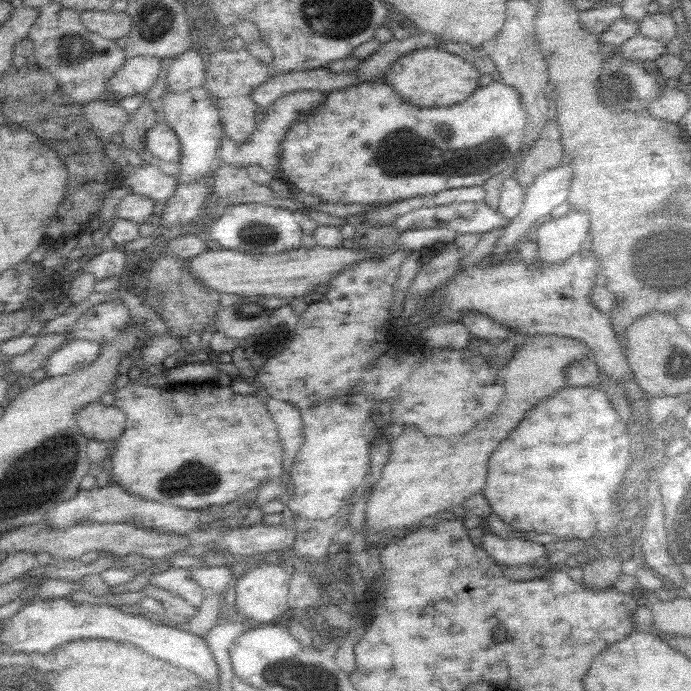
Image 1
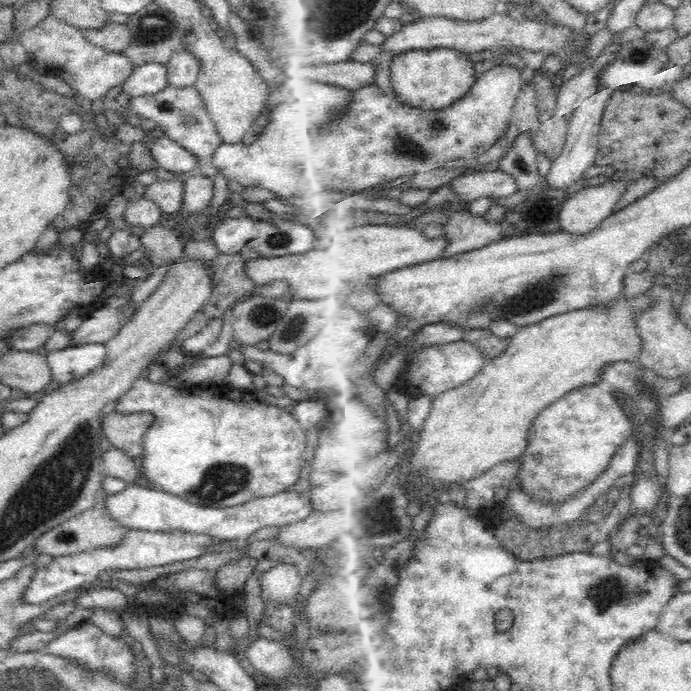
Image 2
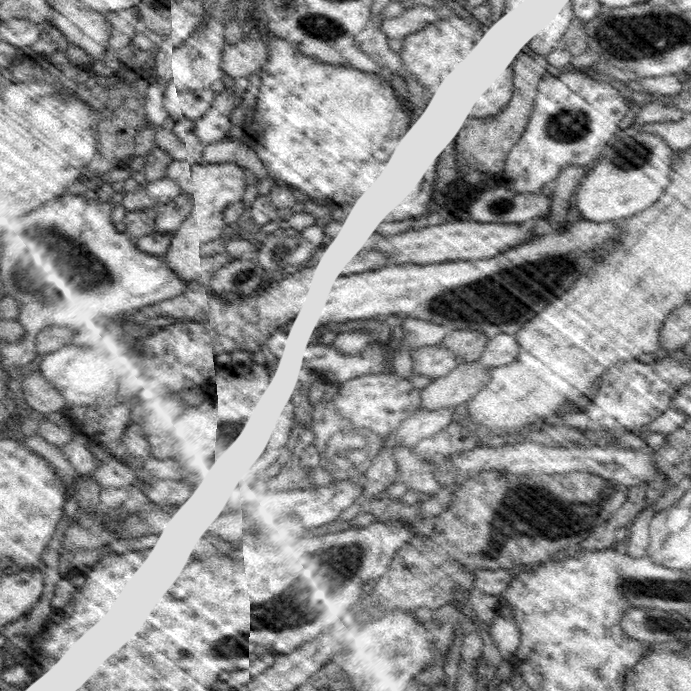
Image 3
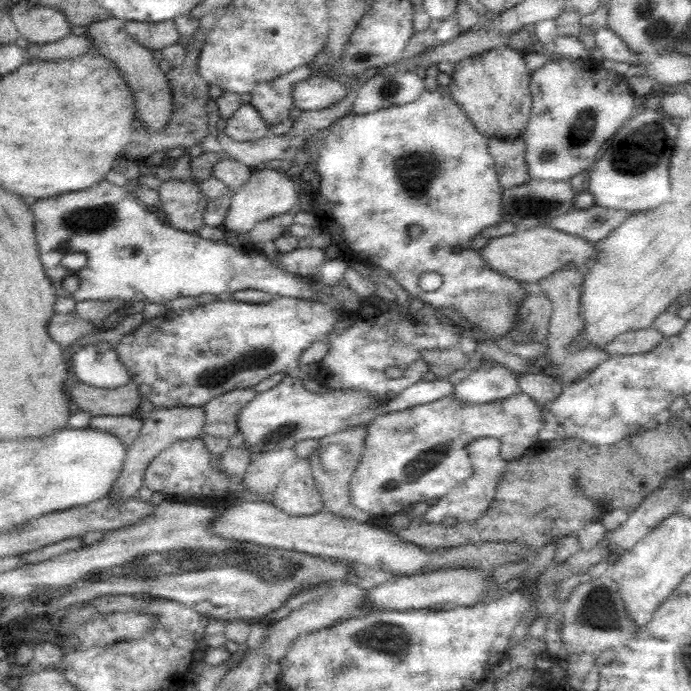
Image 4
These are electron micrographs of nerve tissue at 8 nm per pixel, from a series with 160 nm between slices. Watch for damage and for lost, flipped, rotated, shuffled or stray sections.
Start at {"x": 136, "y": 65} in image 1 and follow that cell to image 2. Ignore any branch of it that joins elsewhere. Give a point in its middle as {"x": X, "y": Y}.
{"x": 148, "y": 79}

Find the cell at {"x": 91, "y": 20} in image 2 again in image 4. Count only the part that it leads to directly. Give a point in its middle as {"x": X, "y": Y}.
{"x": 152, "y": 92}

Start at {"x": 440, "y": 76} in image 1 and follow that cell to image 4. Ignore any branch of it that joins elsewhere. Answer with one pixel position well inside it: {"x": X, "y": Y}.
{"x": 493, "y": 88}

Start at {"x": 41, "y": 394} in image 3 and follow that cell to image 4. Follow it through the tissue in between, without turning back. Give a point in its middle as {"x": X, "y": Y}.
{"x": 124, "y": 401}

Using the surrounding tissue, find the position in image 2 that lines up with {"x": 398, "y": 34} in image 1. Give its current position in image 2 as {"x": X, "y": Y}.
{"x": 386, "y": 30}

